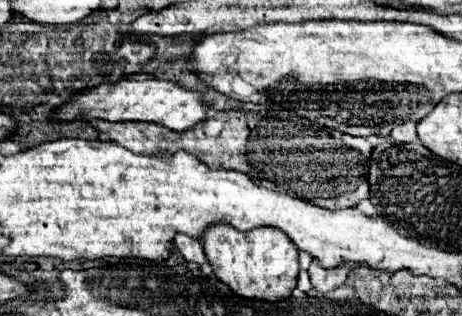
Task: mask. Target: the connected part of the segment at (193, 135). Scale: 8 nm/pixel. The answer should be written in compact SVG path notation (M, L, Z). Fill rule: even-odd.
M229 110L215 112L205 122L185 132L175 132L155 122L93 120L93 128L99 134L107 134L109 140L137 154L153 154L155 150L185 150L213 170L239 170L243 174L249 174L251 180L259 186L279 190L281 194L291 194L297 198L307 196L307 202L313 202L327 210L349 208L369 198L365 172L369 170L367 164L371 156L371 144L365 138L353 138L305 118L257 118L251 114L239 114L239 110Z

